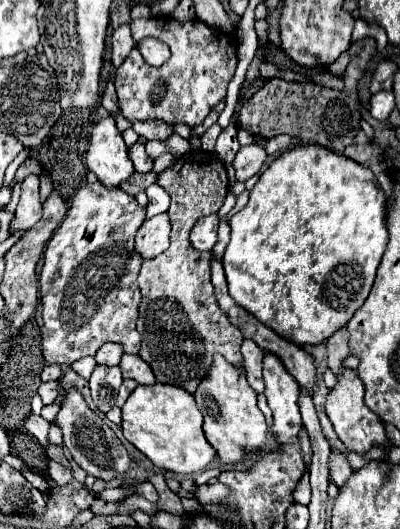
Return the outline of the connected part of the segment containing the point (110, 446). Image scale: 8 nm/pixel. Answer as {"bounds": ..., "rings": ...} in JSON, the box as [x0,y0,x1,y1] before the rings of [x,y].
{"bounds":[54,388,130,480],"rings":[[[70,388],[64,398],[60,412],[56,414],[54,424],[62,430],[64,436],[64,446],[76,460],[76,464],[86,470],[90,476],[100,478],[100,480],[114,480],[122,478],[130,470],[130,456],[124,448],[124,444],[118,440],[114,430],[106,424],[106,416],[96,414],[84,400],[82,392],[78,388]]]}

